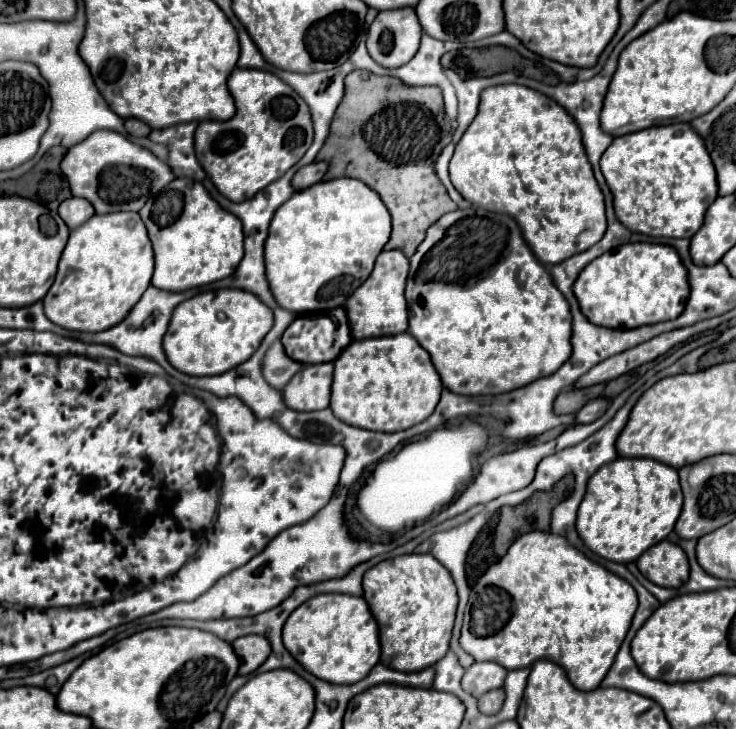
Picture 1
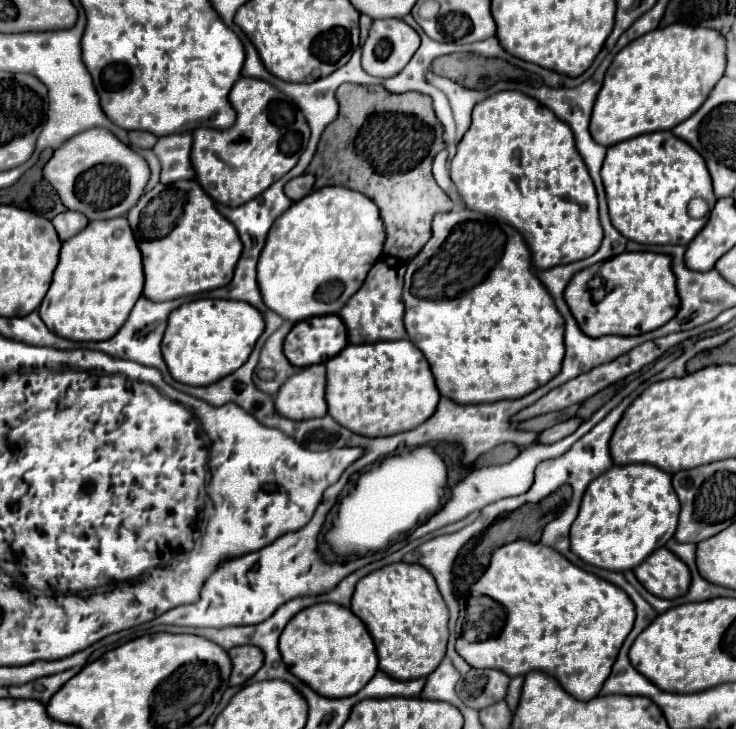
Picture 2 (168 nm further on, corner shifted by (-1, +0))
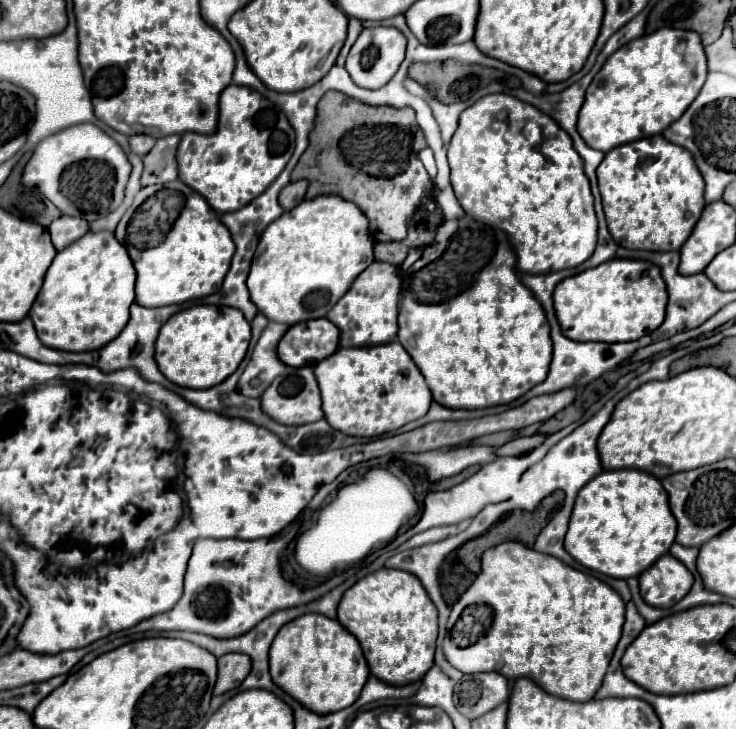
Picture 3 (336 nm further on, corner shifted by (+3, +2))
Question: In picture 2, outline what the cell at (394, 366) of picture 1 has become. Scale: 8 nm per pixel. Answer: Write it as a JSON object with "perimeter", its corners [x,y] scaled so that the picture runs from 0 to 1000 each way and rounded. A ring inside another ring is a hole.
{"perimeter":[[[557,464],[508,472],[473,472],[443,497],[446,568],[489,598],[533,598],[579,579],[598,549],[584,499]]]}

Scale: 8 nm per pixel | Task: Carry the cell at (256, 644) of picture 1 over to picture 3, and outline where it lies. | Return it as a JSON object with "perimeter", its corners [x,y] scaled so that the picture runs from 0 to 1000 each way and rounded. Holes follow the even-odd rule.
{"perimeter":[[[304,897],[296,903],[296,933],[291,941],[291,955],[318,947],[340,922],[340,903],[332,897]]]}

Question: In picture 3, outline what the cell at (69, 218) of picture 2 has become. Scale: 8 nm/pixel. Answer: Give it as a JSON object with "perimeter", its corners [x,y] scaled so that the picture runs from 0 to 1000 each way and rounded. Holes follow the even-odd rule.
{"perimeter":[[[82,296],[73,302],[65,313],[73,340],[82,346],[106,326],[111,326],[120,318],[120,305],[114,299],[98,299],[98,296]]]}

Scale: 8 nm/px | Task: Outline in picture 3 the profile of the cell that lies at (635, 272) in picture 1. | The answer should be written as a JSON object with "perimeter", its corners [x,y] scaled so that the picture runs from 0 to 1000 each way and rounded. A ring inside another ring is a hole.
{"perimeter":[[[826,357],[764,384],[753,398],[753,425],[764,458],[783,469],[859,469],[902,442],[905,390],[897,370],[870,357]]]}

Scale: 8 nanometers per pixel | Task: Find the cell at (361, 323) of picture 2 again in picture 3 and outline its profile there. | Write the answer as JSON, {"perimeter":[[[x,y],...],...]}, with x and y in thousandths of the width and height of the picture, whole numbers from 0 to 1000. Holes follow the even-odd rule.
{"perimeter":[[[508,359],[484,381],[478,398],[457,414],[457,420],[446,428],[446,439],[457,444],[462,453],[462,475],[511,475],[511,472],[530,472],[538,466],[541,455],[542,413],[545,407],[545,383],[541,370],[533,362]]]}

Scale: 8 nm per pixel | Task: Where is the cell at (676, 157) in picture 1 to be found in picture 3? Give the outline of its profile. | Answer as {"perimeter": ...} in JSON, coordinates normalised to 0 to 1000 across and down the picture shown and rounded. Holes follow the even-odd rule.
{"perimeter":[[[899,187],[872,189],[829,206],[813,228],[826,318],[840,337],[853,343],[908,346],[924,343],[957,288],[957,247],[935,206],[905,195]]]}

